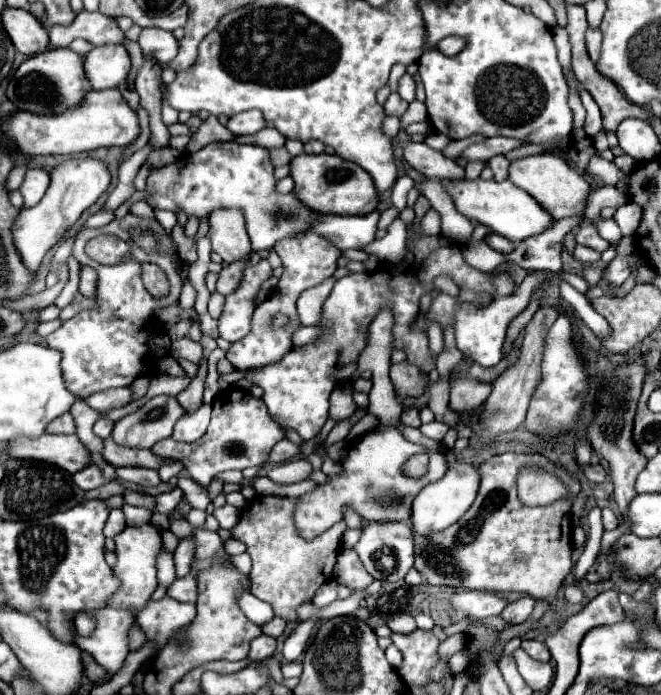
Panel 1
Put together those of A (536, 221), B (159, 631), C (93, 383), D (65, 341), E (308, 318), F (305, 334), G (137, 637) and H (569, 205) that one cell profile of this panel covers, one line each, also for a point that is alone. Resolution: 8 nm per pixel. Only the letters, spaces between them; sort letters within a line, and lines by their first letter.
A
B
C D
E
F
G
H

